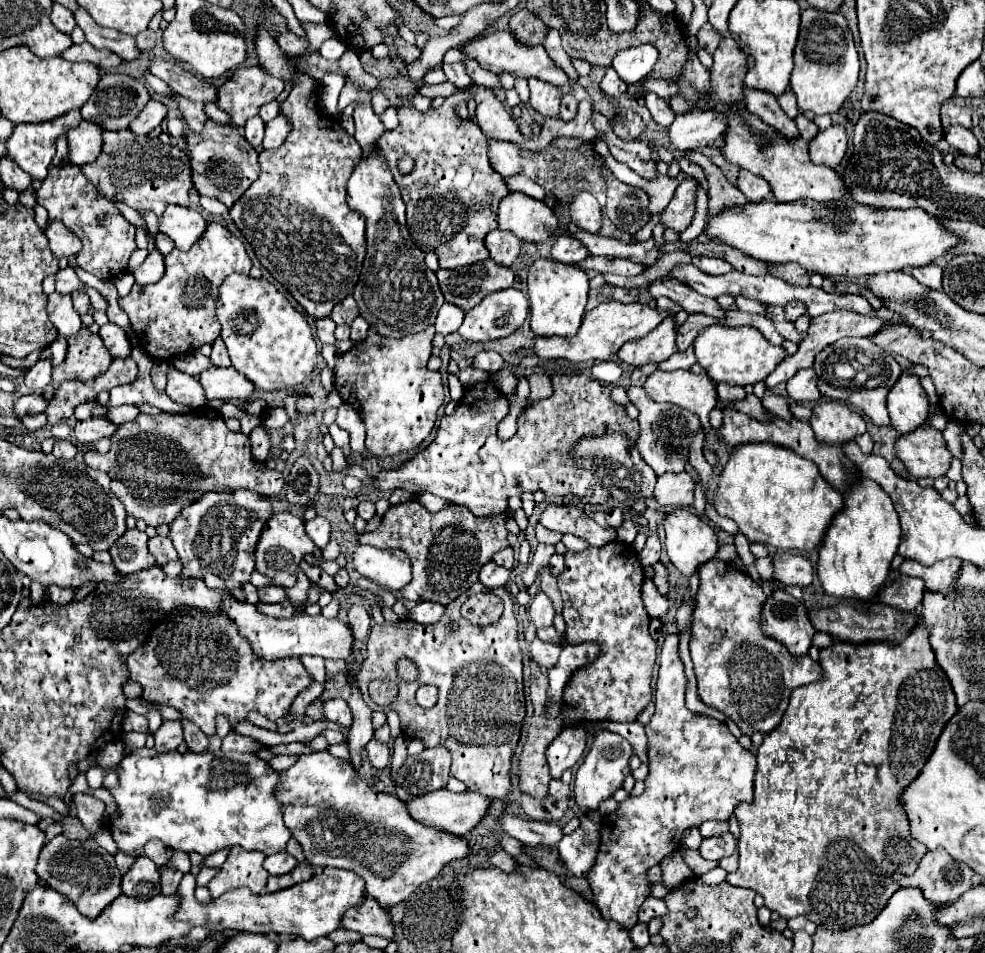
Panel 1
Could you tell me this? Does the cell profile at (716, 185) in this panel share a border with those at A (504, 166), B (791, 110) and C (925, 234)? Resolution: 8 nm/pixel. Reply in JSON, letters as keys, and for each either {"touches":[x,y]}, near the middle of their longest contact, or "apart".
{"A":"apart","B":"apart","C":{"touches":[727,206]}}

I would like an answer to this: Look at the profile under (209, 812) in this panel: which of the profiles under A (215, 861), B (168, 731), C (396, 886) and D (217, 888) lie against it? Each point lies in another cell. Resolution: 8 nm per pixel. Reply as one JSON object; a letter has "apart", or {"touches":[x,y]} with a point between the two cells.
{"A":{"touches":[216,851]},"B":{"touches":[164,751]},"C":{"touches":[283,805]},"D":{"touches":[247,849]}}

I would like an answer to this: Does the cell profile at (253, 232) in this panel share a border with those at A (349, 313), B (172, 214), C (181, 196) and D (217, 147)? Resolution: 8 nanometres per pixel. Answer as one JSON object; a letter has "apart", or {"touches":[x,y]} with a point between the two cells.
{"A":{"touches":[338,303]},"B":"apart","C":"apart","D":{"touches":[251,184]}}

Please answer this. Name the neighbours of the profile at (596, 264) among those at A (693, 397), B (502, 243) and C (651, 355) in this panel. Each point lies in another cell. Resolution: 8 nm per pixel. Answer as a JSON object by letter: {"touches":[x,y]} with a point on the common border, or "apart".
{"A":"apart","B":"apart","C":"apart"}

